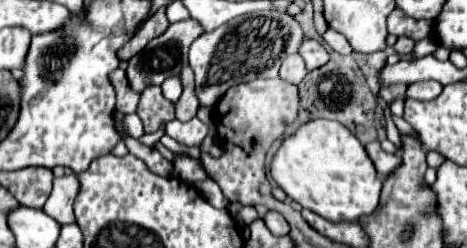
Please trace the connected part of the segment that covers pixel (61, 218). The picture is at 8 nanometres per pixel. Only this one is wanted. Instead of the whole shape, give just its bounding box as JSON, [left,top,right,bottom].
[44,175,78,225]

